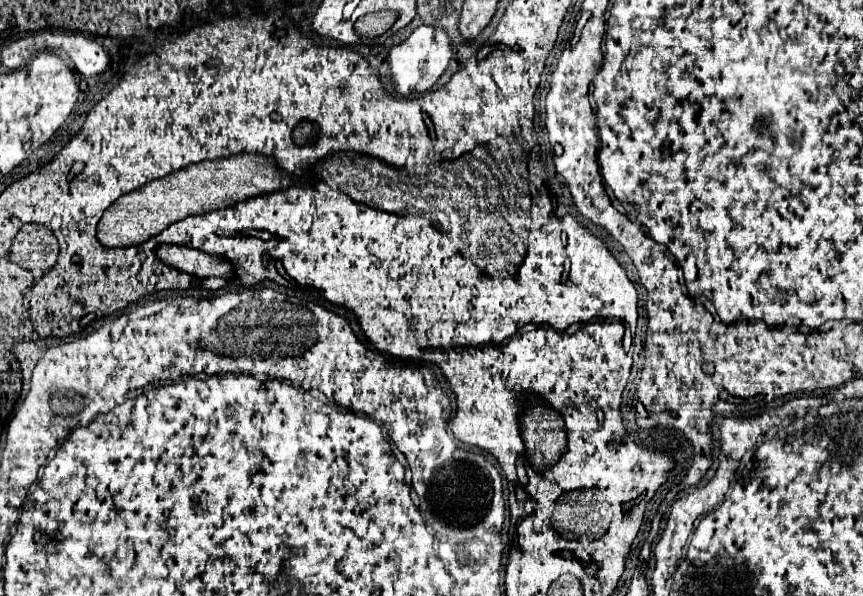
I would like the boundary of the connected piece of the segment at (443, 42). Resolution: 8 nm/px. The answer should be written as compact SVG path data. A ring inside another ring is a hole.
M438 24L418 26L402 44L390 50L390 70L392 80L396 84L396 92L400 96L410 96L416 92L430 90L448 68L450 58L452 58L452 40L446 34L446 30Z

